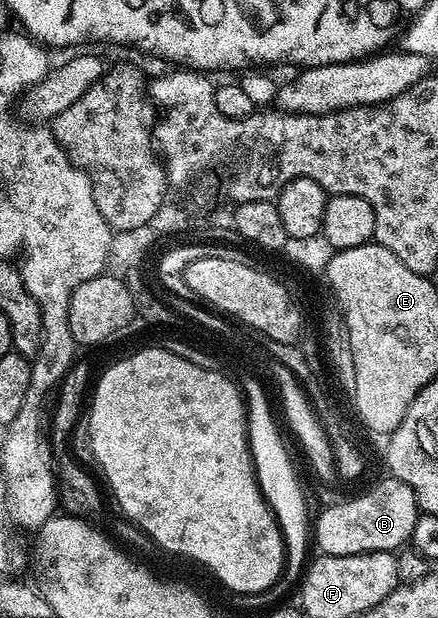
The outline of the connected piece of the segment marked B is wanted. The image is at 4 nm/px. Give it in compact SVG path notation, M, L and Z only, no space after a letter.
M386 477L387 500L377 500L377 504L363 504L361 514L333 514L327 516L318 513L315 518L315 542L318 551L331 556L351 556L380 550L400 551L413 537L415 520L419 516L419 507L415 492L406 482Z

